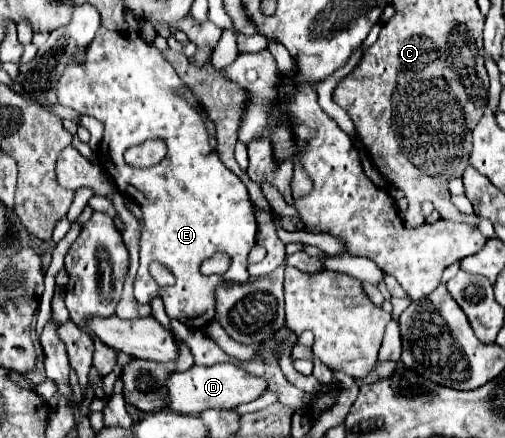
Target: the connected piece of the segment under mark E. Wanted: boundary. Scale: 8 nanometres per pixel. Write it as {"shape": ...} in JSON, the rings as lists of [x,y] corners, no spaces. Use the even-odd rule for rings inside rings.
{"shape":[[[105,28],[97,30],[95,40],[87,50],[85,64],[69,64],[57,86],[59,104],[73,108],[77,114],[87,114],[103,122],[105,138],[99,144],[99,166],[113,178],[117,190],[133,200],[143,212],[141,226],[141,264],[135,278],[135,298],[139,304],[151,304],[153,298],[161,298],[165,304],[165,312],[171,320],[179,320],[191,330],[207,326],[215,316],[215,286],[223,280],[247,282],[247,256],[257,240],[257,220],[251,210],[249,194],[243,182],[223,166],[217,158],[217,138],[215,126],[209,116],[200,110],[200,105],[189,86],[177,76],[173,66],[161,56],[161,50],[145,44],[141,38],[127,40],[119,32],[109,32]],[[147,138],[163,138],[167,142],[167,156],[153,168],[133,168],[123,160],[123,152],[129,146],[141,144]],[[217,250],[227,252],[231,256],[231,266],[223,276],[203,276],[199,272],[199,264],[215,254]],[[149,264],[163,264],[173,276],[175,286],[161,288],[153,276],[149,274]]]}

